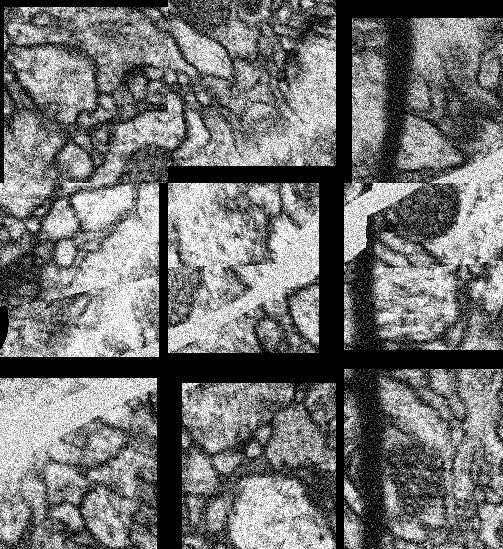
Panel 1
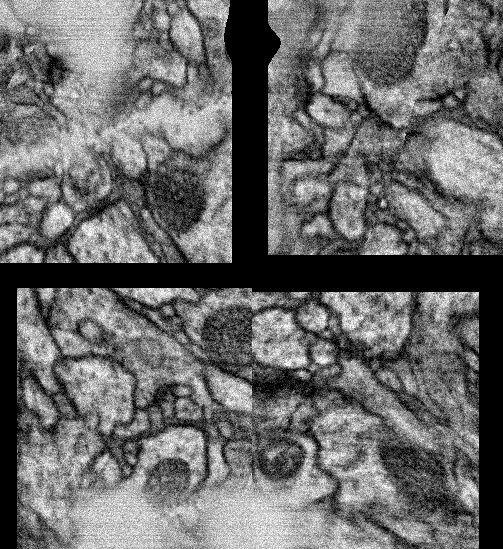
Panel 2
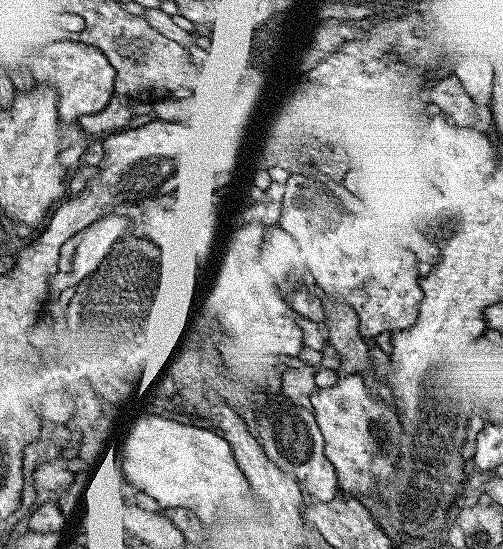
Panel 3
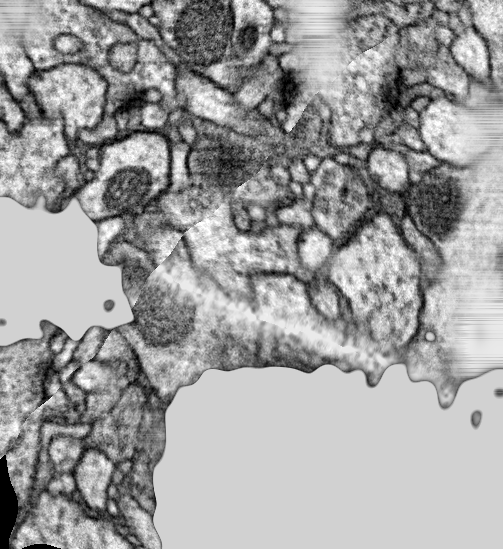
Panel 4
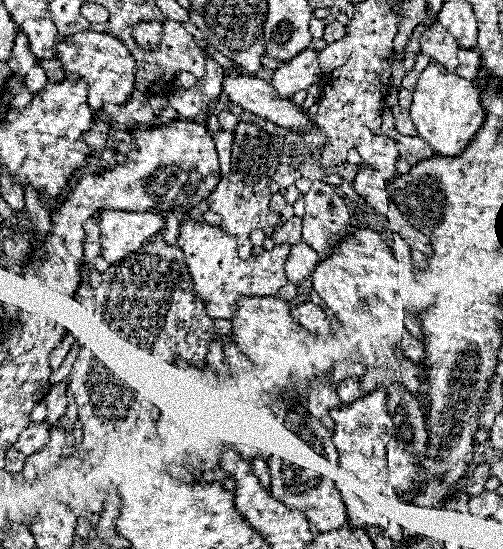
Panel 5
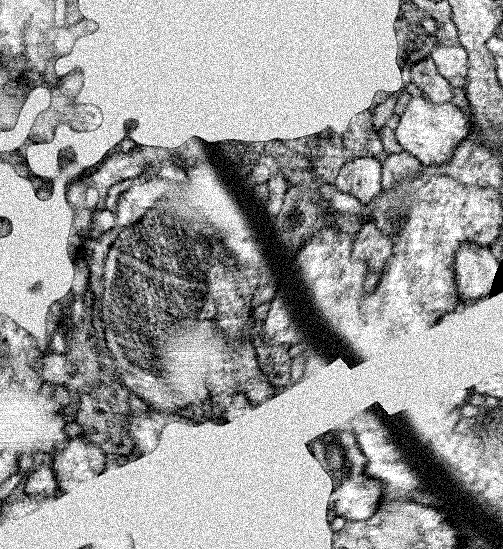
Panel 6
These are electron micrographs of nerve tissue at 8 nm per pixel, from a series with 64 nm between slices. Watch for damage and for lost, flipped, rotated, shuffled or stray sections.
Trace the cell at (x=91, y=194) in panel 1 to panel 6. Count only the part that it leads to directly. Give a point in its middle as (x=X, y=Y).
(x=133, y=204)

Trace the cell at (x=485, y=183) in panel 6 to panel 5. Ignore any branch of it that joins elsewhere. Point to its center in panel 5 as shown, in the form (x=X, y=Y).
(x=462, y=212)

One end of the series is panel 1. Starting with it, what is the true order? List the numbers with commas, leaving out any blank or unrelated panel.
1, 2, 4, 5, 3, 6

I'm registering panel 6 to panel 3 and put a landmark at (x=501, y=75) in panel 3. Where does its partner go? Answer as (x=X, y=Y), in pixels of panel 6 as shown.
(x=475, y=59)

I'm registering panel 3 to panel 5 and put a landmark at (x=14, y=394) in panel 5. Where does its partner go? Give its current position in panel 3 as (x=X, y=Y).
(x=3, y=372)

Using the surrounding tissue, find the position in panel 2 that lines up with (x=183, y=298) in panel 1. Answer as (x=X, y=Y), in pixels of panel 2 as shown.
(x=406, y=57)

